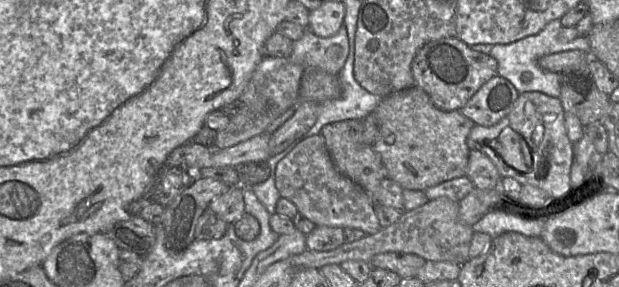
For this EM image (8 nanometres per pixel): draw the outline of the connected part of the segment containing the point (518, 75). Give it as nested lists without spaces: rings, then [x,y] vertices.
[[[560,19],[550,21],[540,32],[509,44],[493,45],[491,55],[498,64],[497,75],[512,83],[519,94],[525,92],[541,92],[551,97],[560,96],[560,73],[545,71],[538,64],[539,58],[563,51],[581,50],[590,53],[590,41],[587,37],[576,37],[571,41],[562,41]]]

